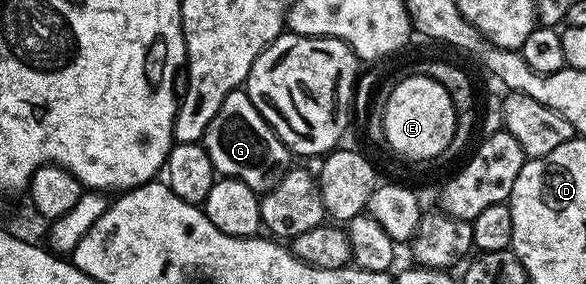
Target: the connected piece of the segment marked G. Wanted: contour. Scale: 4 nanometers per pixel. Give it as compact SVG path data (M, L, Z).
M243 90L232 92L227 94L227 98L223 98L223 106L219 106L215 118L211 118L207 126L203 143L213 163L214 173L247 182L247 186L251 186L251 190L258 194L274 188L291 167L288 146L277 137L263 114L255 110L255 102L251 102L251 98Z

